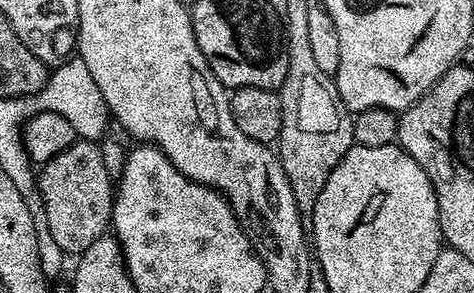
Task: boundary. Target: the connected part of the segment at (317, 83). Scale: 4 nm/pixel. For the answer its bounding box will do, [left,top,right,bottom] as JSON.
[276,24,355,216]

